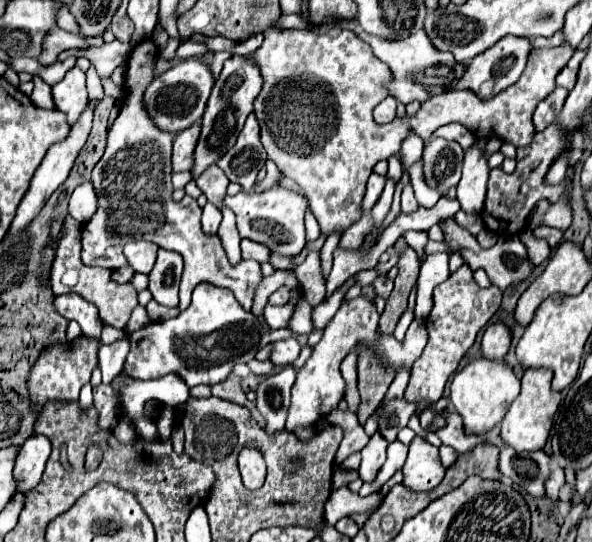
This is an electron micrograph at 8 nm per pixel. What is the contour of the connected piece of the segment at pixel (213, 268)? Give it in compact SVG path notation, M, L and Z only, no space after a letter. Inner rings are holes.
M146 39L132 49L126 61L128 99L126 107L120 109L112 129L108 131L106 151L92 171L92 185L98 197L98 211L82 227L82 261L92 263L98 257L106 257L110 261L110 269L122 269L126 267L122 251L126 239L170 239L170 251L176 251L182 257L186 257L186 271L182 273L180 283L180 309L186 309L190 305L190 295L194 287L202 281L208 281L212 285L230 289L238 303L246 311L250 311L256 287L264 279L260 263L242 259L238 265L232 265L228 261L222 239L216 233L208 235L202 231L202 207L196 203L196 199L188 195L182 201L172 199L170 155L174 133L160 131L150 121L142 105L144 89L154 79L156 55L156 43L152 39Z

